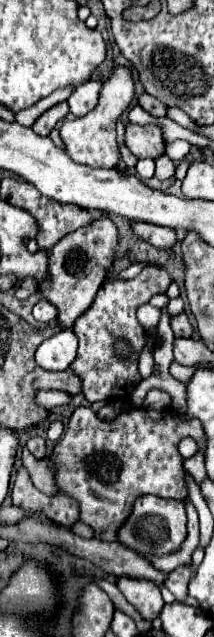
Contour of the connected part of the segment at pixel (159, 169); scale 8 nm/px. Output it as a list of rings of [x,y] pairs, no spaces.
[[[160,155],[160,157],[156,157],[156,177],[158,179],[168,179],[168,177],[172,177],[174,175],[174,163],[170,161],[170,157],[168,155]]]

